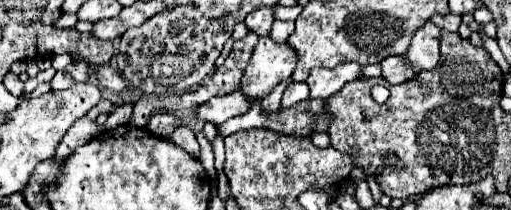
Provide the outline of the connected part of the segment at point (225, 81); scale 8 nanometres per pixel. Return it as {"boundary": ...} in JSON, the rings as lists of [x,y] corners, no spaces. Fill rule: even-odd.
{"boundary":[[[249,31],[243,39],[235,41],[233,49],[231,49],[231,55],[225,59],[225,63],[219,65],[215,69],[215,73],[195,93],[165,97],[167,107],[163,107],[163,109],[165,111],[177,111],[181,107],[203,105],[205,101],[209,101],[215,95],[227,95],[227,93],[233,93],[235,89],[239,89],[239,81],[243,77],[243,69],[249,63],[249,57],[253,53],[253,47],[255,47],[257,39],[259,39],[259,35]]]}

